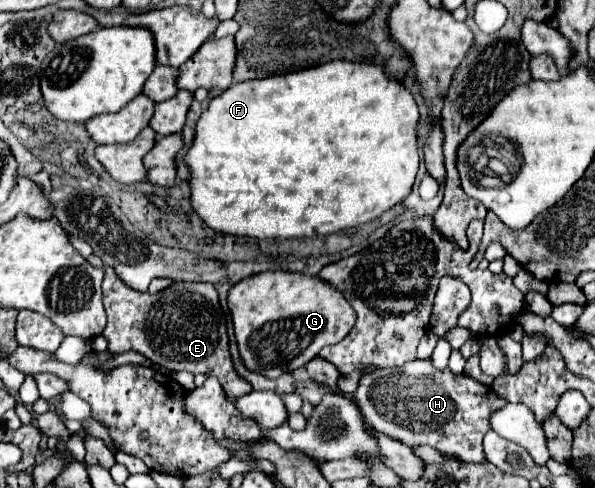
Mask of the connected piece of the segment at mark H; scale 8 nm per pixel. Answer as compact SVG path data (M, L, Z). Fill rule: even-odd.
M414 360L402 368L380 368L374 374L368 374L360 380L354 398L360 404L366 424L372 426L376 432L392 436L410 448L422 444L434 446L442 454L452 454L470 464L486 462L486 456L482 452L482 438L490 430L490 416L502 406L506 406L504 398L496 396L496 392L492 392L490 386L484 386L464 374L452 374L450 370L444 372L436 370L432 368L430 360Z

